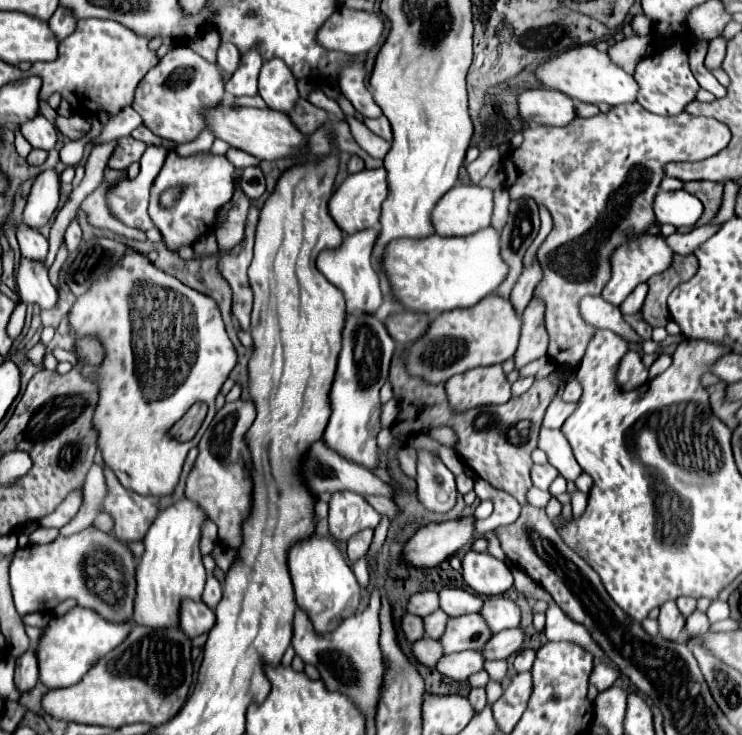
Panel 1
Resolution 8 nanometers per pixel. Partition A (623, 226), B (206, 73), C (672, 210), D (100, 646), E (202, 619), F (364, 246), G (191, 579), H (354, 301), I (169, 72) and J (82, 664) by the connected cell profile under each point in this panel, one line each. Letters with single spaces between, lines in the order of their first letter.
A
B I
C
D J
E
F H
G

